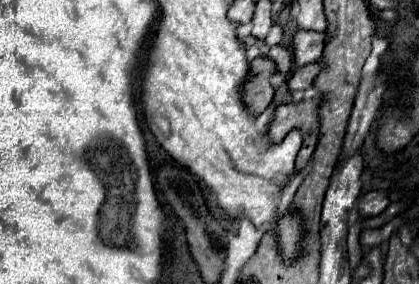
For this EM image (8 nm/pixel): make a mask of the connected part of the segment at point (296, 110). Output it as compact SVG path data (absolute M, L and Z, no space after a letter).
M314 96L310 100L302 100L298 104L284 104L278 106L274 112L274 120L270 122L270 130L268 136L272 138L272 142L280 142L288 130L292 128L300 128L304 134L304 144L302 150L296 158L296 172L300 172L306 162L310 160L316 142L318 142L318 128L320 128L320 102L324 98L322 96Z

